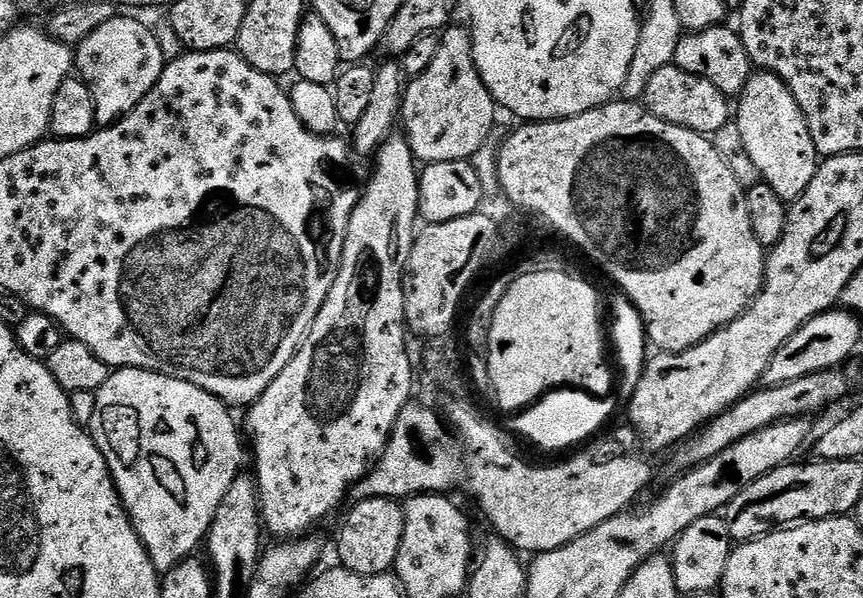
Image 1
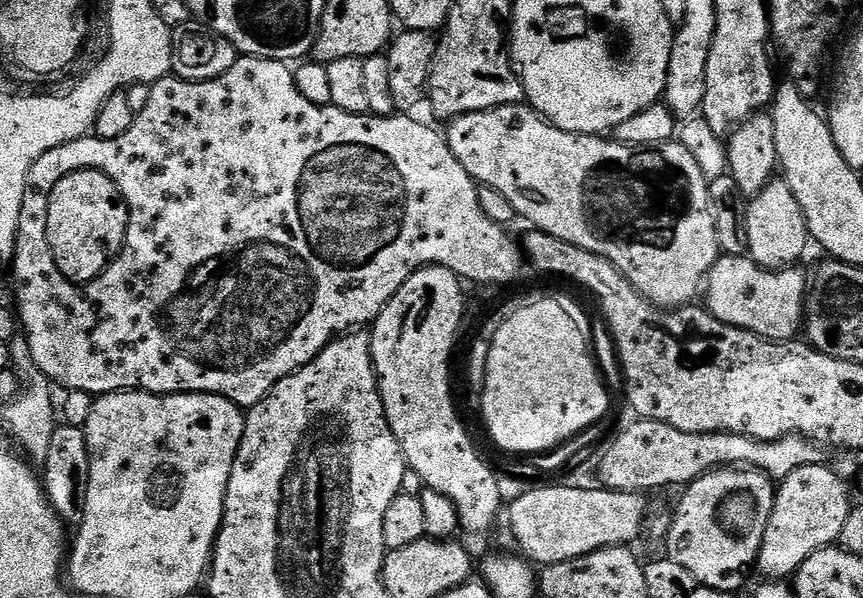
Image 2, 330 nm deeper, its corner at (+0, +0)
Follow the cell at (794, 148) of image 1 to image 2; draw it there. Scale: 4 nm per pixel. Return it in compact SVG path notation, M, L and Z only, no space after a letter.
M773 178L758 195L751 197L748 203L748 216L743 217L744 239L747 255L760 268L779 270L790 268L810 245L806 218L798 198L790 190L783 178Z

